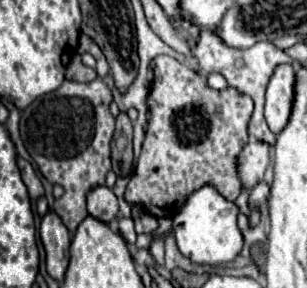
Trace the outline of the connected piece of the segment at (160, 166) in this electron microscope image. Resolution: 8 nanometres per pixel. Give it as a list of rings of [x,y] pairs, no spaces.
[[[158,55],[152,61],[152,71],[154,83],[148,95],[150,117],[142,143],[142,153],[136,165],[136,175],[132,175],[128,181],[126,201],[140,203],[144,211],[154,217],[174,217],[184,205],[186,197],[206,183],[214,185],[226,199],[236,201],[242,191],[242,181],[236,169],[236,157],[248,143],[248,121],[254,109],[252,99],[234,87],[226,87],[222,91],[210,89],[206,83],[208,73],[198,73],[170,55]]]

